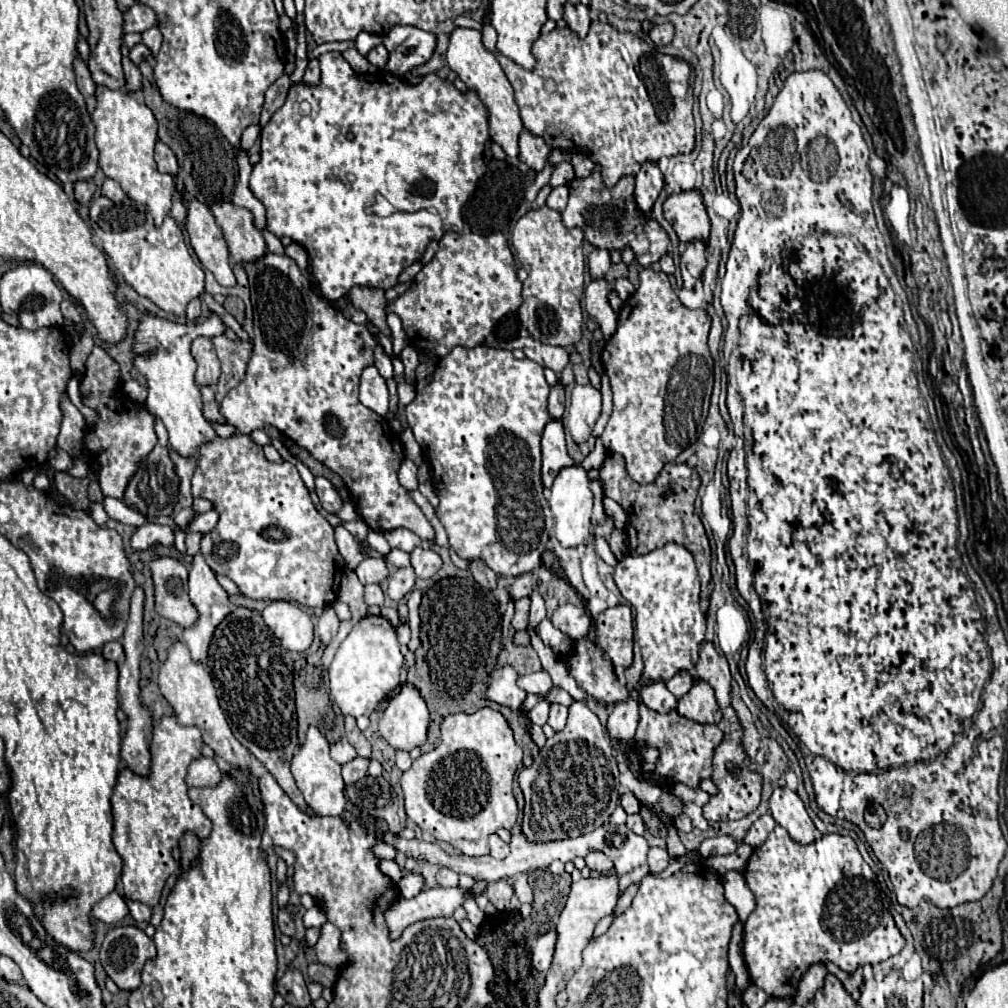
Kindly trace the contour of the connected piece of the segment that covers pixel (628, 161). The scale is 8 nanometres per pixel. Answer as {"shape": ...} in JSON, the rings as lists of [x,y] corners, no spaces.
{"shape":[[[597,21],[585,39],[579,39],[569,27],[539,35],[533,45],[537,67],[525,71],[495,49],[497,33],[491,25],[483,25],[481,33],[483,45],[495,53],[515,89],[525,129],[543,137],[551,149],[585,153],[603,167],[607,187],[613,187],[623,175],[637,175],[645,161],[693,151],[693,91],[687,61],[663,55],[637,35],[619,33],[609,23]]]}

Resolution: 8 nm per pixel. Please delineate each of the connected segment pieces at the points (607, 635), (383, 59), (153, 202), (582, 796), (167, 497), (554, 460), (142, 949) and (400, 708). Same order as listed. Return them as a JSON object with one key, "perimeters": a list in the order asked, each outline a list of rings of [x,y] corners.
{"perimeters":[[[[629,605],[605,609],[595,617],[595,639],[615,667],[633,663],[634,618]]],[[[377,45],[377,47],[367,55],[367,59],[369,59],[373,65],[377,65],[377,67],[385,67],[385,65],[387,65],[387,49],[385,49],[383,45]]],[[[97,87],[97,107],[93,111],[93,123],[97,127],[95,141],[99,149],[99,167],[109,179],[115,179],[129,199],[141,203],[153,215],[155,227],[163,223],[173,205],[175,181],[171,175],[157,171],[153,159],[153,147],[157,143],[157,121],[151,109],[135,97],[123,91],[111,91],[107,87]]],[[[575,701],[569,707],[565,729],[547,739],[547,743],[541,747],[539,755],[535,757],[533,765],[525,767],[519,773],[519,785],[525,795],[521,831],[527,837],[527,841],[559,841],[563,837],[579,837],[583,833],[591,833],[591,829],[601,827],[609,819],[619,799],[617,761],[611,755],[611,741],[603,725],[585,703]]],[[[161,419],[155,421],[155,431],[157,431],[157,445],[155,449],[139,463],[139,469],[135,471],[135,475],[131,477],[131,481],[127,483],[127,493],[123,495],[123,503],[137,511],[137,513],[147,513],[151,517],[159,517],[159,515],[173,515],[173,509],[177,505],[179,499],[179,477],[175,473],[175,465],[169,457],[169,449],[167,449],[167,429],[163,425]]],[[[549,421],[545,425],[541,449],[543,449],[543,485],[545,489],[549,489],[561,467],[573,465],[573,459],[567,455],[565,449],[565,433],[561,421]]],[[[123,925],[115,927],[105,935],[105,941],[101,945],[101,965],[107,971],[109,979],[113,979],[119,989],[123,991],[133,991],[141,985],[141,969],[147,959],[155,957],[155,943],[151,937],[145,935],[143,929],[133,927],[133,925]]],[[[403,685],[387,703],[379,719],[381,737],[401,751],[411,751],[427,741],[429,711],[415,687]]]]}

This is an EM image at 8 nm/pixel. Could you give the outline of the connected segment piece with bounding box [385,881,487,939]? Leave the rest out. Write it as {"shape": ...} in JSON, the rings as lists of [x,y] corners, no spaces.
{"shape":[[[475,881],[473,889],[467,891],[465,887],[433,887],[421,891],[413,899],[399,899],[395,901],[387,913],[387,925],[391,931],[391,939],[397,939],[405,927],[411,923],[417,923],[421,919],[433,919],[433,917],[451,917],[453,911],[463,905],[465,897],[477,897],[485,891],[487,881]]]}

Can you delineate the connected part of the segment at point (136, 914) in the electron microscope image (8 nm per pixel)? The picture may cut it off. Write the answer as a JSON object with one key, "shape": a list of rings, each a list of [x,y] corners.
{"shape":[[[127,901],[129,905],[129,911],[131,911],[131,917],[137,921],[137,923],[149,923],[151,919],[151,909],[143,903],[135,903],[135,901]]]}

